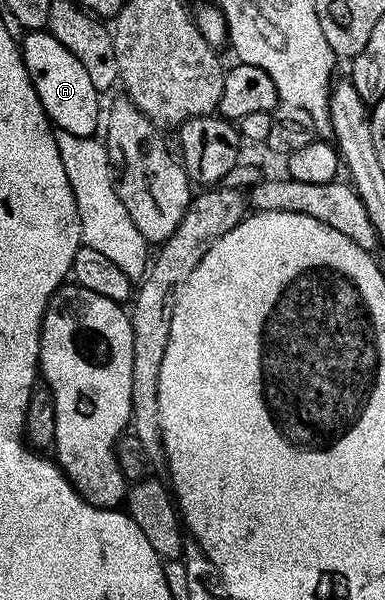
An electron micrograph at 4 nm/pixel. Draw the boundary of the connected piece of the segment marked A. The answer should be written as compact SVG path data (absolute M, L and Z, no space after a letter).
M46 29L27 32L21 38L21 53L25 72L43 114L56 131L64 130L71 140L87 140L101 126L100 95L85 76L80 64Z

